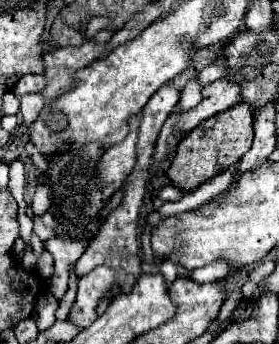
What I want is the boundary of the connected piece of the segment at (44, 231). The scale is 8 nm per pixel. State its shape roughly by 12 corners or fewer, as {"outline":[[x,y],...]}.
{"outline":[[51,212],[33,218],[41,242],[55,238],[57,222]]}

